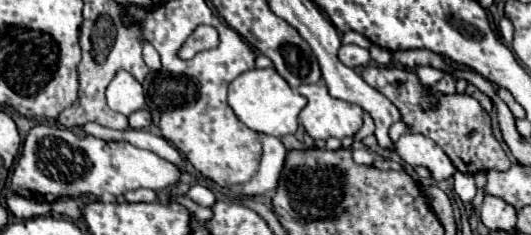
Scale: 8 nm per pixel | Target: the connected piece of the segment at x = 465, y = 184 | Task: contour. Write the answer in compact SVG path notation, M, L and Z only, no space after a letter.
M455 172L453 180L455 180L453 188L455 188L457 196L459 196L463 202L471 202L471 200L475 198L475 194L477 194L477 186L475 186L473 176L469 176L469 174L461 174L461 172Z

